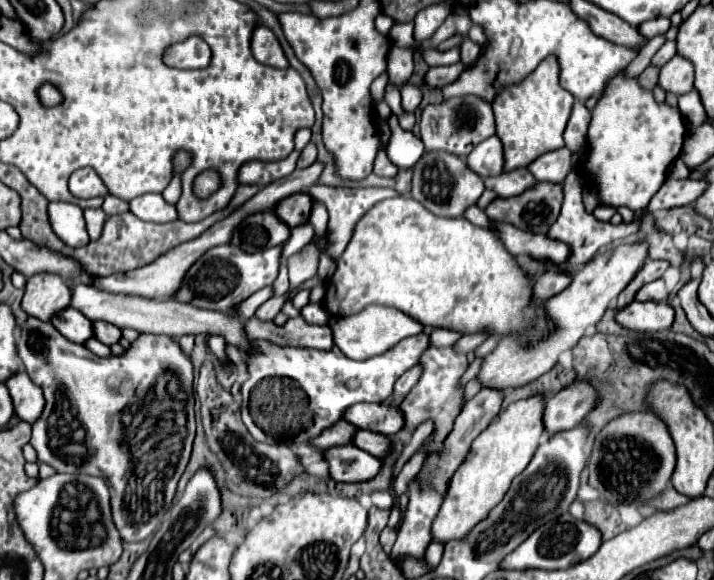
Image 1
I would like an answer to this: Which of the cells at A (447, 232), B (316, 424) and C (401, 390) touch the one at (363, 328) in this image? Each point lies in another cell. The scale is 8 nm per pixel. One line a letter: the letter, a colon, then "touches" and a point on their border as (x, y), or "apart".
A: touches (382, 305)
B: touches (374, 355)
C: apart

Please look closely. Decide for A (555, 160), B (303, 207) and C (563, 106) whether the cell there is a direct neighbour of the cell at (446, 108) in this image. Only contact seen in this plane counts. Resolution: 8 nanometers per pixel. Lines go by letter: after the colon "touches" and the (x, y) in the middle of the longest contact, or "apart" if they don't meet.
A: apart
B: apart
C: touches (494, 117)

